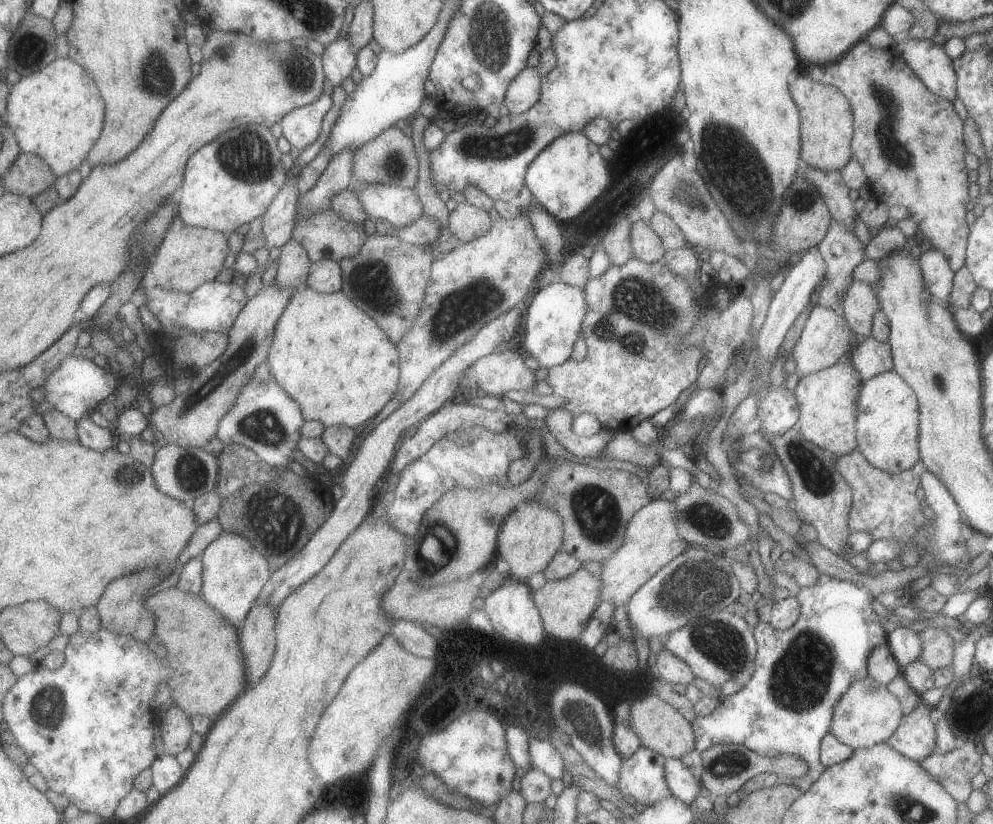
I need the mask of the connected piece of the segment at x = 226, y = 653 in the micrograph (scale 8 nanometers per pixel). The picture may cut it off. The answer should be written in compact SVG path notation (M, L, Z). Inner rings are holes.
M179 584L176 587L162 589L152 595L147 603L157 614L156 635L162 638L162 642L168 646L170 660L178 664L178 670L186 670L182 676L178 676L178 680L174 680L174 684L170 682L174 690L175 701L192 717L209 716L217 722L248 688L249 670L239 627L213 604L209 604L202 593L188 592Z

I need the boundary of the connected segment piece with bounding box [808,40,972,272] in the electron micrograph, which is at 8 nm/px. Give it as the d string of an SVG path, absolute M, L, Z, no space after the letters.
M866 40L858 41L845 55L838 57L836 60L826 64L811 64L808 67L808 75L810 75L812 80L835 86L839 91L842 91L842 94L846 95L846 98L850 100L850 104L852 104L854 122L851 151L853 152L853 156L860 161L862 168L865 170L868 184L873 194L873 203L875 204L883 201L890 207L902 205L906 206L906 208L910 208L910 210L912 210L910 219L918 224L918 230L922 230L925 236L924 239L928 238L932 243L932 247L936 247L946 255L954 272L962 268L967 261L967 242L969 239L969 225L966 223L966 204L969 200L972 200L972 198L968 195L968 188L970 186L968 182L969 168L966 166L964 156L964 154L968 152L967 146L965 145L965 138L962 136L963 118L960 118L960 115L956 112L955 106L948 99L934 94L922 80L912 72L912 69L906 64L906 61L895 48L886 50L877 49Z

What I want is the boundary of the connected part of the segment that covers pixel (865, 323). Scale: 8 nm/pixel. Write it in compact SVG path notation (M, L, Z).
M853 280L841 296L843 315L859 339L871 335L873 318L879 309L871 286L865 281Z

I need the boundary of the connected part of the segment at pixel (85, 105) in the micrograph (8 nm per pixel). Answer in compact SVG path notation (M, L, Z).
M70 56L60 57L44 70L24 77L11 92L8 124L16 131L24 153L42 155L52 166L58 178L78 170L103 137L106 126L106 100L92 72Z

